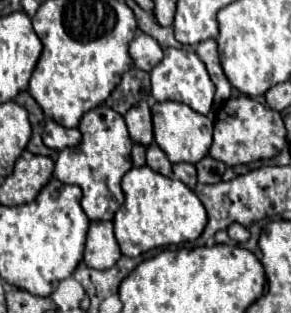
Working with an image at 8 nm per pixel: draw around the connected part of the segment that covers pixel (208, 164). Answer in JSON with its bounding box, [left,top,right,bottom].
[195,157,225,183]

